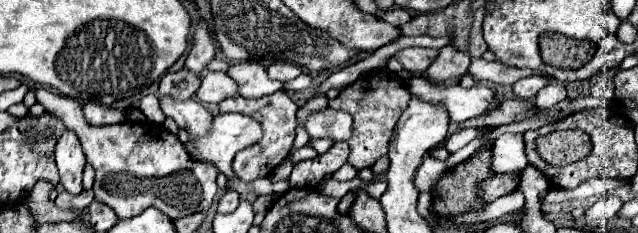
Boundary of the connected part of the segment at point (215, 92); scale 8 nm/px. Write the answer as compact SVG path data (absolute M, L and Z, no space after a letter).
M208 72L198 88L198 98L208 104L218 104L224 98L238 94L238 84L226 72Z

